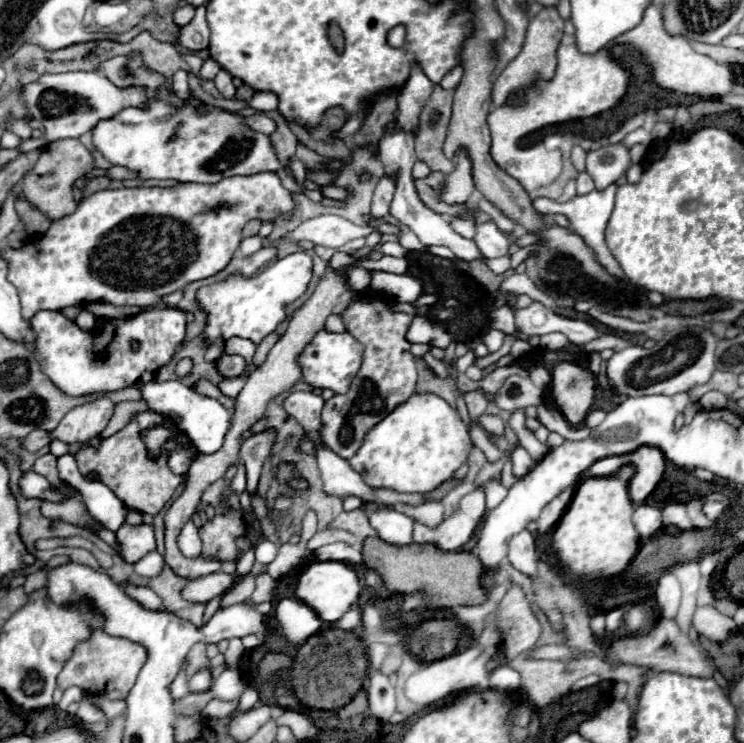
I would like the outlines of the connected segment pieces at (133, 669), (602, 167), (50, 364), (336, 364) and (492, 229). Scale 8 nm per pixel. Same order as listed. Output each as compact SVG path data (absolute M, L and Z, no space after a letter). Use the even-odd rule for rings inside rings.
M99 630L93 634L91 640L83 642L75 648L71 660L67 660L61 674L57 676L57 684L61 690L67 690L69 686L79 686L87 694L89 692L107 694L111 690L117 690L123 696L127 696L129 690L133 688L141 668L145 666L145 662L147 662L147 648L143 648L141 644L135 644L127 638L109 636L107 632Z
M609 144L587 154L587 172L595 180L595 188L603 190L629 168L629 150L623 144Z
M161 304L151 310L141 310L135 316L125 318L111 318L101 324L99 330L83 330L73 320L65 318L61 312L41 310L31 318L31 328L35 332L33 340L33 354L39 360L39 366L43 368L43 374L61 390L67 392L67 396L85 396L95 392L115 392L133 386L143 372L159 372L165 368L177 350L183 346L185 340L185 326L187 326L187 312ZM133 342L139 342L137 348L133 348Z
M323 328L303 348L297 362L303 372L303 382L307 382L313 388L331 388L335 394L343 394L347 392L353 376L361 366L361 354L363 346L349 332L329 332Z
M485 220L485 222L477 222L475 224L477 232L475 232L475 238L473 242L477 244L477 248L481 250L481 254L485 258L499 258L499 256L505 256L507 254L507 248L509 248L509 238L505 234L501 234L501 230L497 230L495 222L491 220Z

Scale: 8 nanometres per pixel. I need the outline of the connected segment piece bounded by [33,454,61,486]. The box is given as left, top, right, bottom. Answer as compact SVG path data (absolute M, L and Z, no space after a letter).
M53 454L39 456L39 458L35 460L35 464L33 464L33 472L45 476L53 486L57 486L61 480L59 480L59 476L57 476L57 468L55 468L55 464L57 464L57 458L55 458Z

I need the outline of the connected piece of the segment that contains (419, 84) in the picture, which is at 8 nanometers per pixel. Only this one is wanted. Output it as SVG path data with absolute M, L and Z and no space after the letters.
M415 62L411 66L407 84L399 90L399 96L397 96L397 104L399 104L397 126L399 128L411 130L411 132L417 130L417 116L431 92L433 92L433 82L423 74L423 68Z

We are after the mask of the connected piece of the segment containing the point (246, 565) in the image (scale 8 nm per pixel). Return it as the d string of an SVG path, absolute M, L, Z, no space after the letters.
M253 546L239 558L239 562L237 562L237 574L247 574L247 572L251 572L251 566L253 566L253 562L255 562L255 556L253 556Z

